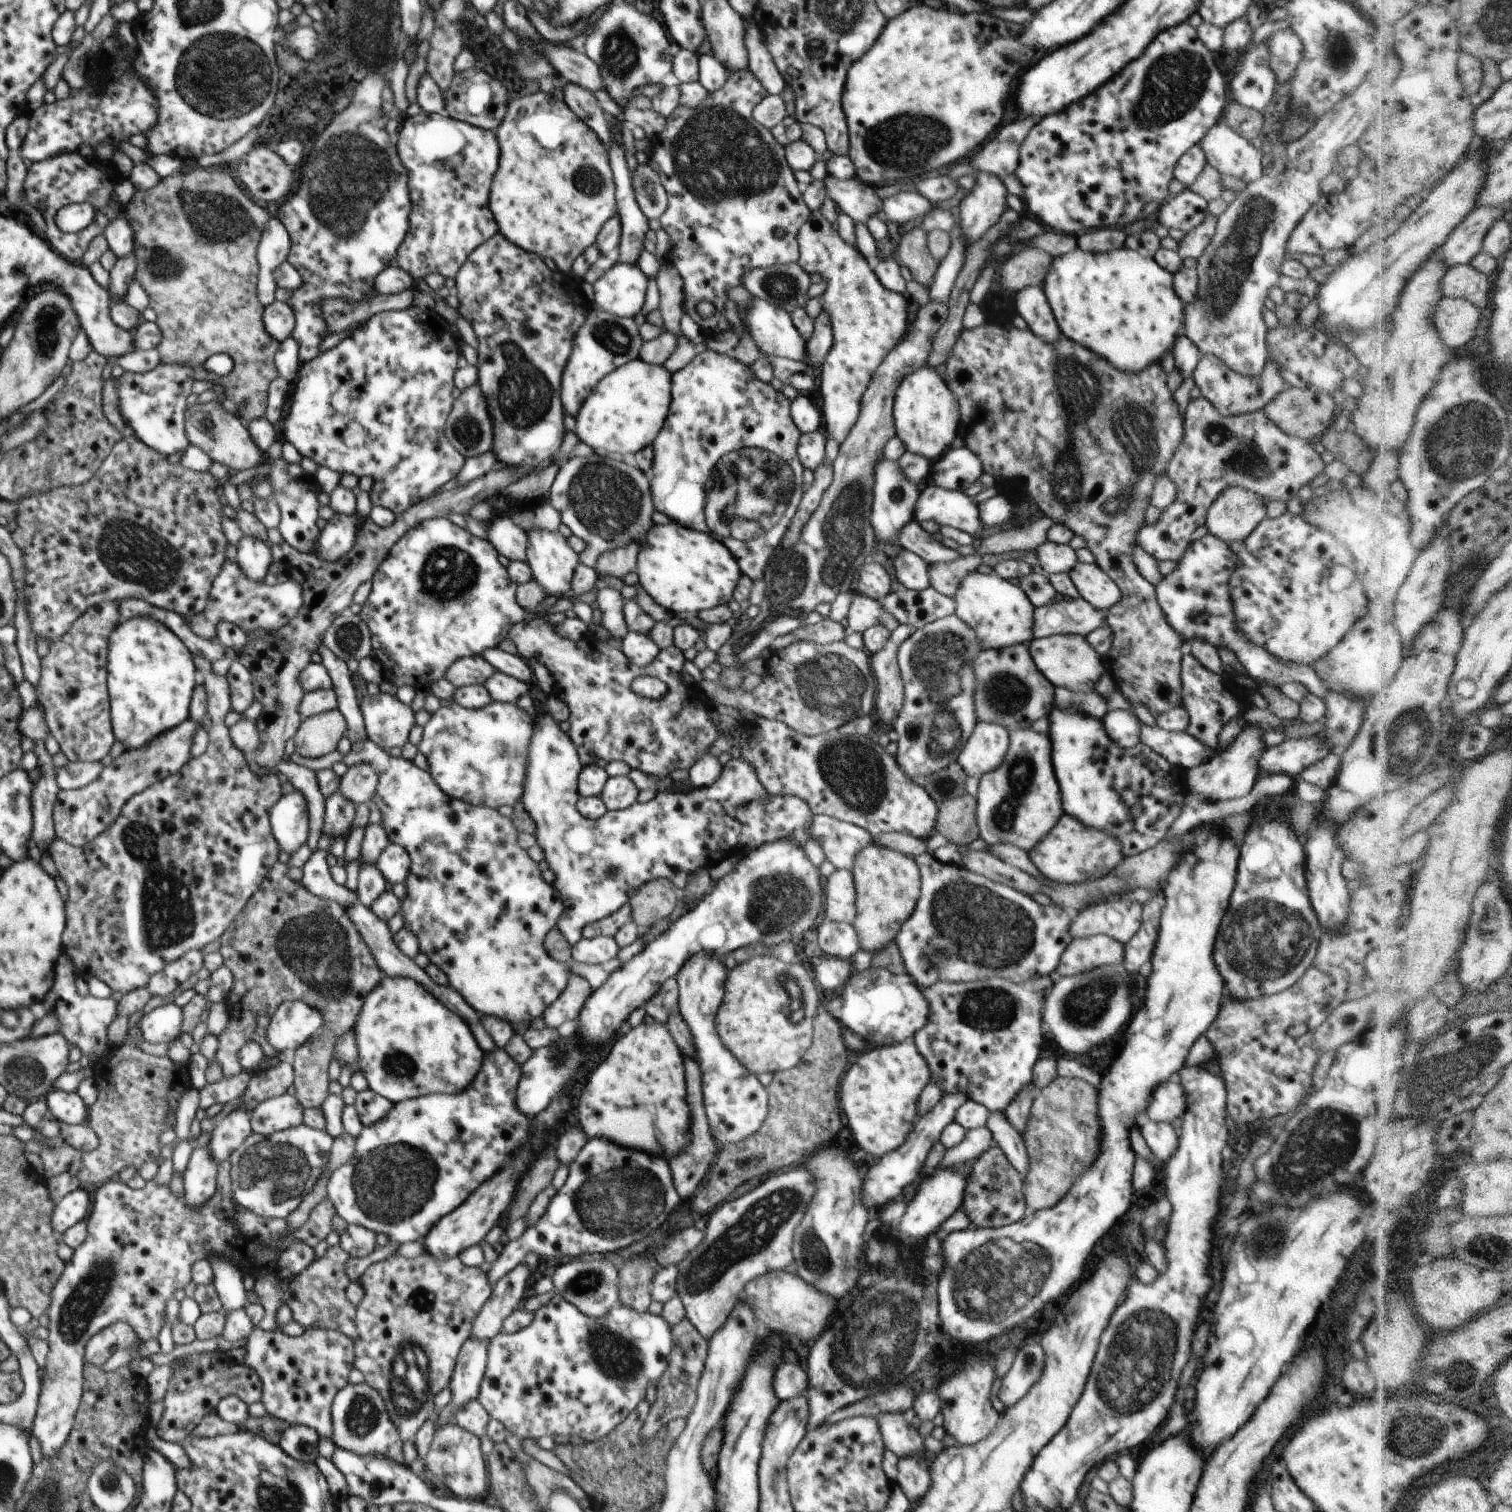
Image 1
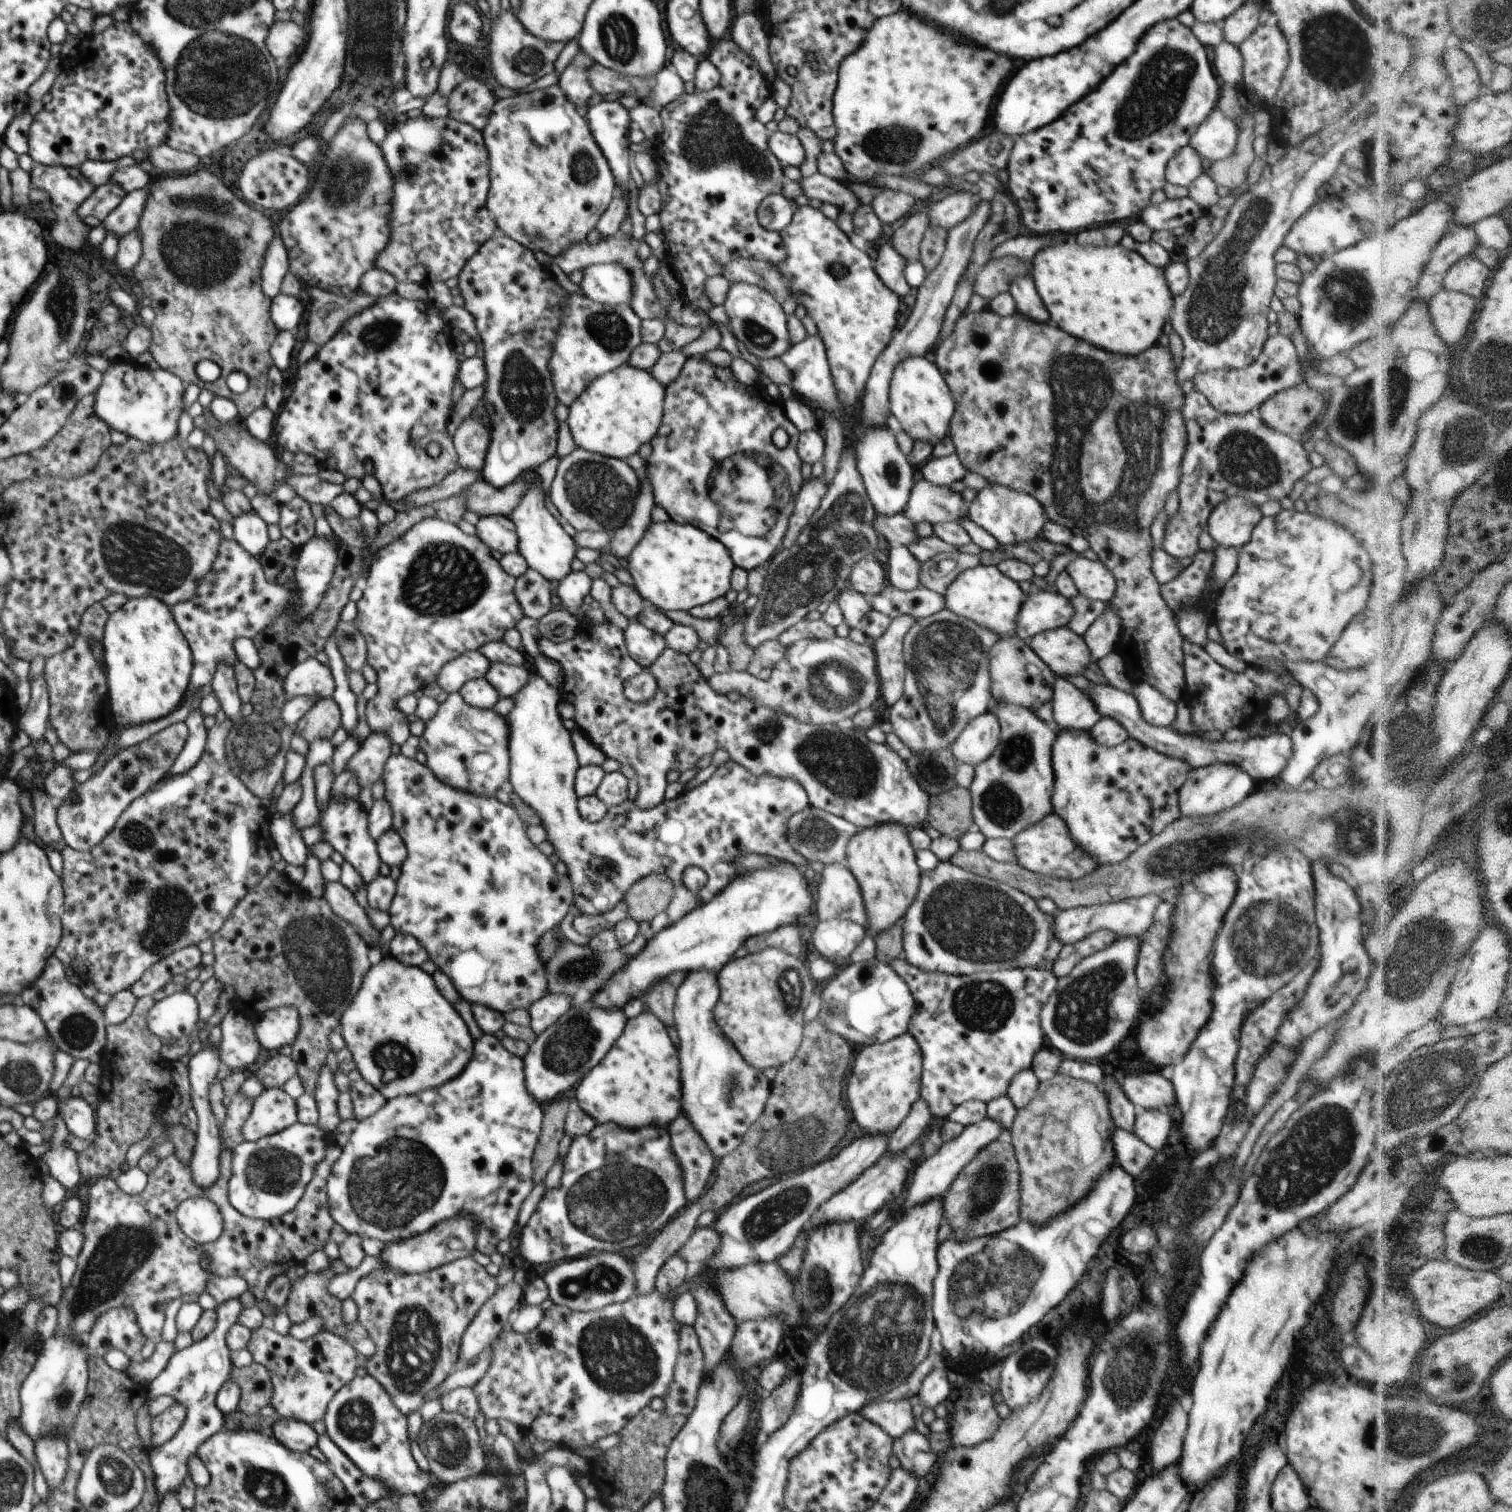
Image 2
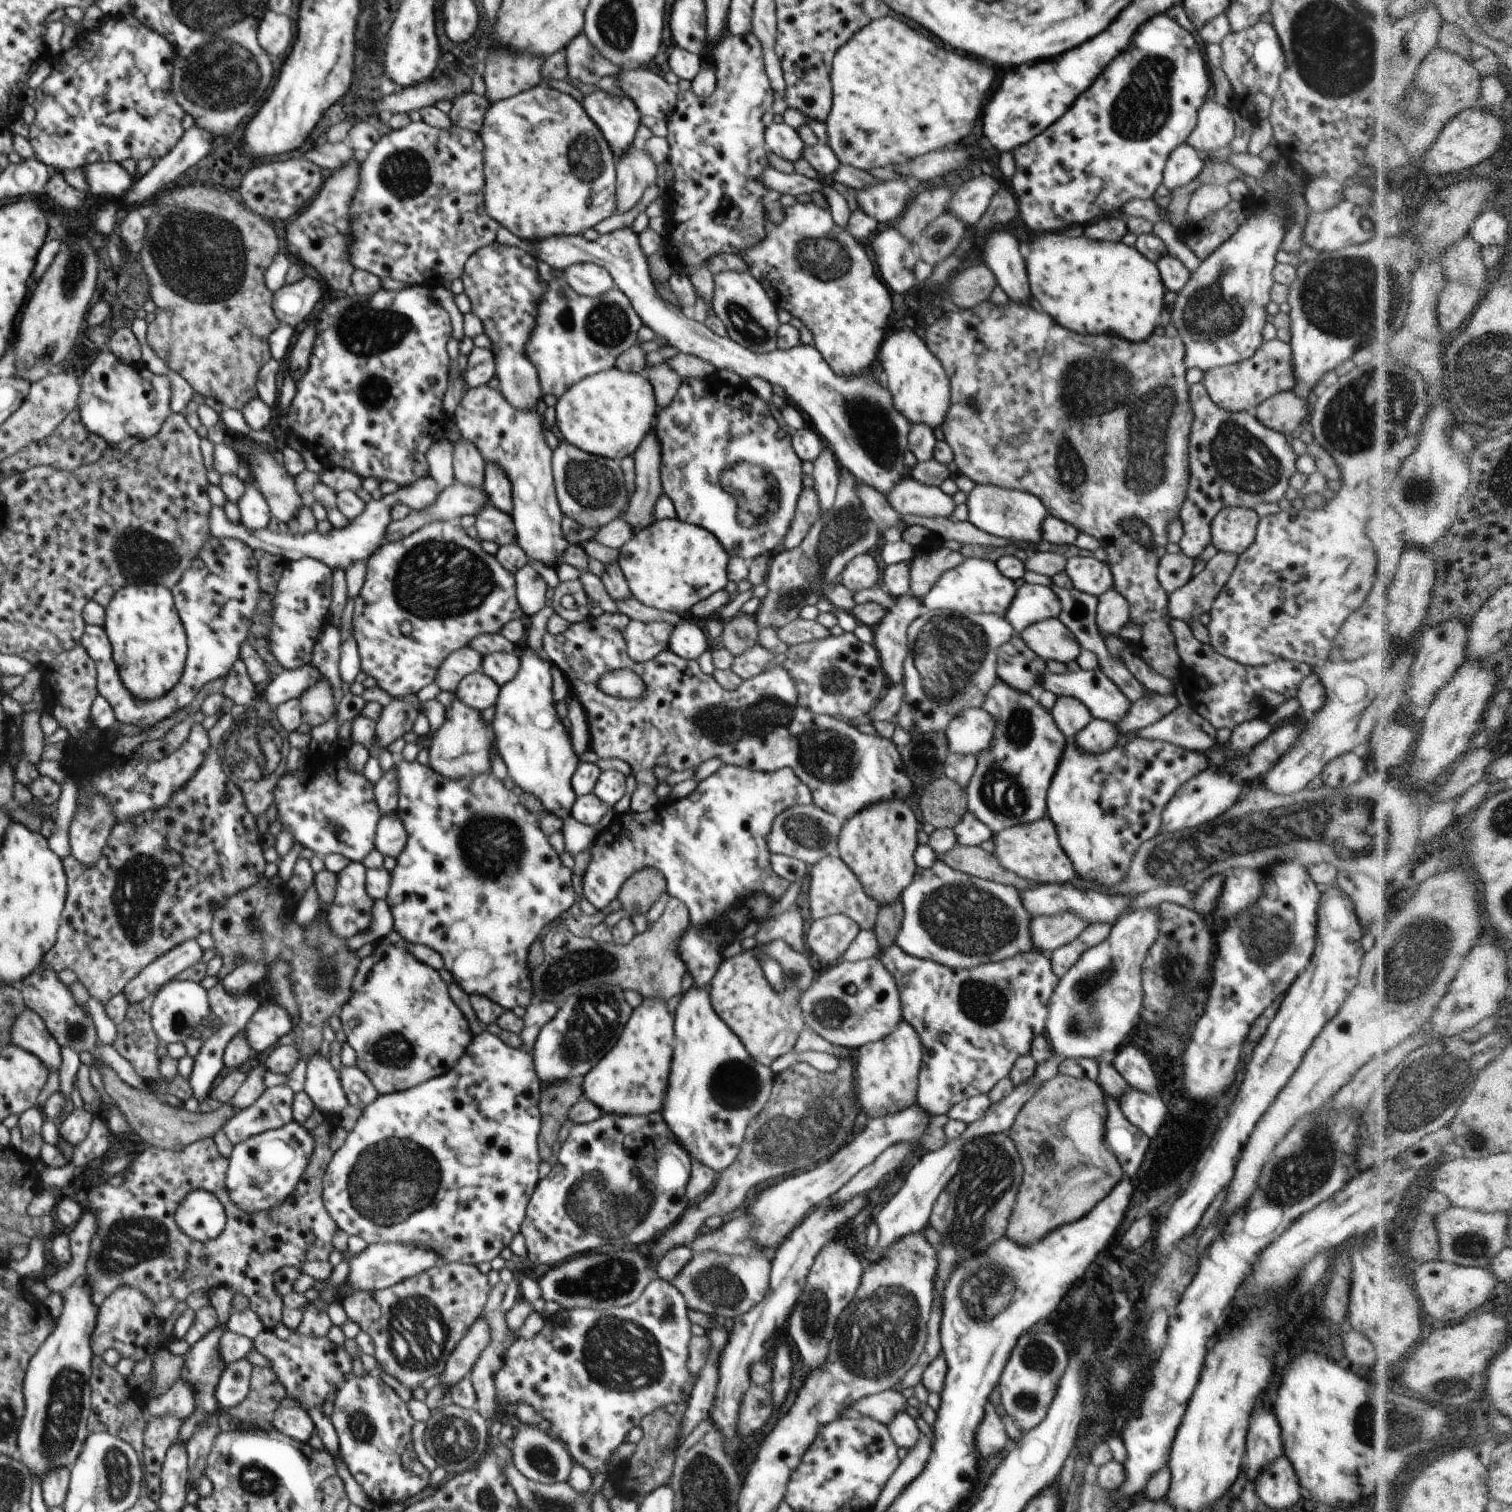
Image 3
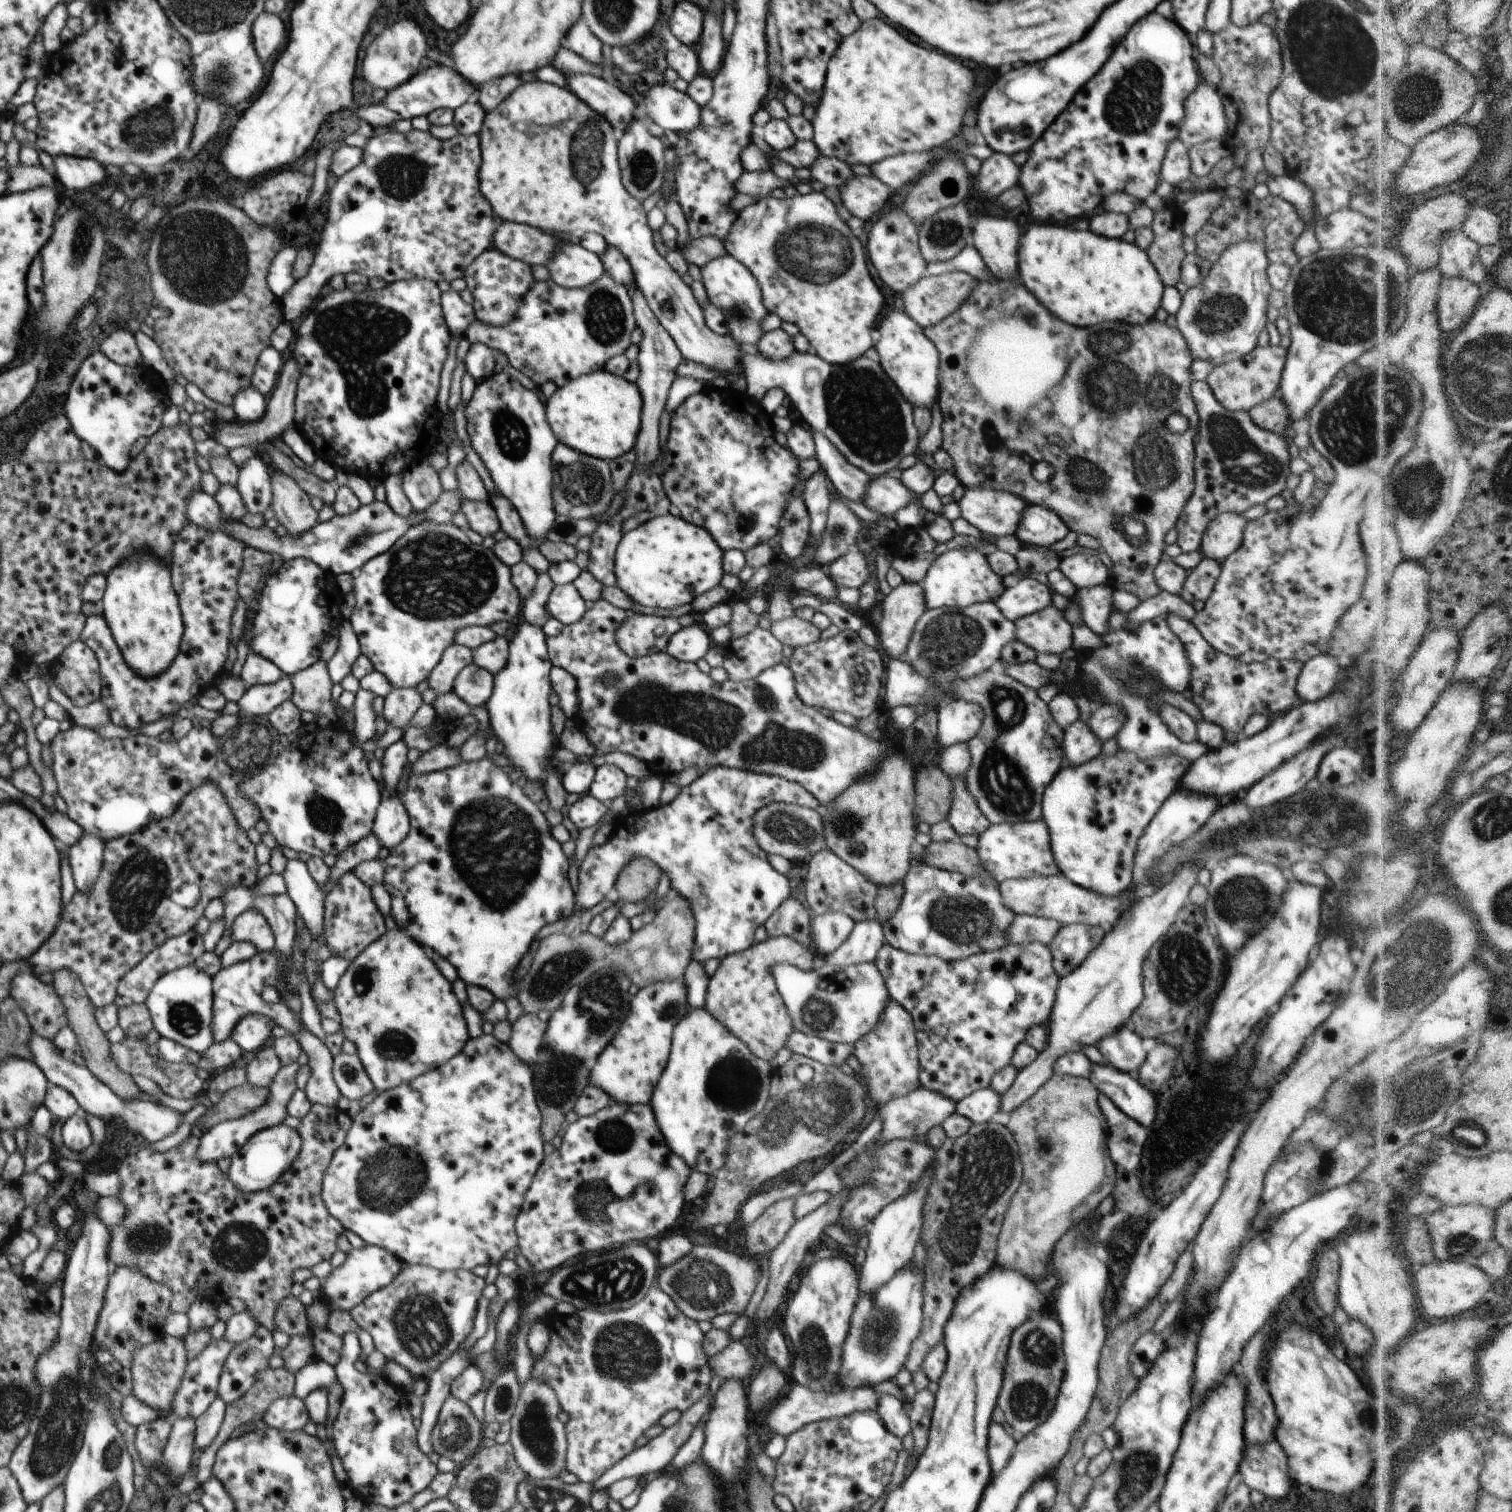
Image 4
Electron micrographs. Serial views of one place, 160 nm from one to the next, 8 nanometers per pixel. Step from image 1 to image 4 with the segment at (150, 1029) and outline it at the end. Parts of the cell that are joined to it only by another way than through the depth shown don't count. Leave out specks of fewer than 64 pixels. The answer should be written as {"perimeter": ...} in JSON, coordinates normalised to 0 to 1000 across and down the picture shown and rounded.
{"perimeter":[[[124,638],[124,640],[120,640],[109,644],[103,649],[95,663],[100,671],[101,680],[105,683],[107,687],[117,689],[126,694],[130,695],[132,698],[141,690],[141,684],[140,682],[141,647],[138,646],[134,642],[131,642],[127,638]]]}

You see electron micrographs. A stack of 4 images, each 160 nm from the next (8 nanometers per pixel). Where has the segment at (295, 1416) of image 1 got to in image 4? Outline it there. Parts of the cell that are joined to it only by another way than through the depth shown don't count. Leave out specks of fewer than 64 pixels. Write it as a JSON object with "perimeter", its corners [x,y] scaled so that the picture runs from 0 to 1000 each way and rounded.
{"perimeter":[[[202,882],[198,884],[192,884],[192,887],[188,892],[183,892],[183,896],[185,896],[188,899],[187,904],[194,909],[202,902],[211,899],[206,888],[206,882]]]}

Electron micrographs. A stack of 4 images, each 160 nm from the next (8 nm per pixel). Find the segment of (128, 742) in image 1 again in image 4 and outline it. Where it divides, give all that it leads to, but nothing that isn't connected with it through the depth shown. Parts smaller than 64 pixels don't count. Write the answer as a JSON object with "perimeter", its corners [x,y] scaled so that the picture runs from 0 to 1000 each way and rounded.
{"perimeter":[[[97,364],[85,368],[71,380],[71,387],[66,406],[71,406],[77,425],[82,427],[85,438],[93,443],[93,447],[101,449],[111,443],[118,432],[122,412],[118,397],[114,388],[111,374]]]}

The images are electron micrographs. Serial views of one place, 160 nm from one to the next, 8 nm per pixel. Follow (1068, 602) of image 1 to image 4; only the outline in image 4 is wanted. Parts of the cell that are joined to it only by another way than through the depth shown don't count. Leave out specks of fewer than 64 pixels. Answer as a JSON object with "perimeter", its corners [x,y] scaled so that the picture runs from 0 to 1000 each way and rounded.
{"perimeter":[[[679,381],[672,388],[665,388],[664,392],[657,397],[661,405],[668,411],[688,405],[696,401],[696,392],[689,382]]]}

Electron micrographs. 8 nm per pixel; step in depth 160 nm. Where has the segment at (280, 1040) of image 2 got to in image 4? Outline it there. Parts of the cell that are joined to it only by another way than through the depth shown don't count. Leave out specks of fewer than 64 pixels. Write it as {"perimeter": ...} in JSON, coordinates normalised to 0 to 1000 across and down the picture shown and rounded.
{"perimeter":[[[174,671],[162,672],[153,682],[153,687],[163,696],[175,693],[176,688],[180,685],[182,676]]]}

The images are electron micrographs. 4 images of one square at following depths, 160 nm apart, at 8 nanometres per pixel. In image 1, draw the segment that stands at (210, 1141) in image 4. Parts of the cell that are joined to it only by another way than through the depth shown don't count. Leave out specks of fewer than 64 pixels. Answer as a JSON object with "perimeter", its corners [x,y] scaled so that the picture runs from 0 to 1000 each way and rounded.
{"perimeter":[[[187,724],[171,729],[165,735],[168,749],[177,751],[200,743],[200,731],[194,724]]]}

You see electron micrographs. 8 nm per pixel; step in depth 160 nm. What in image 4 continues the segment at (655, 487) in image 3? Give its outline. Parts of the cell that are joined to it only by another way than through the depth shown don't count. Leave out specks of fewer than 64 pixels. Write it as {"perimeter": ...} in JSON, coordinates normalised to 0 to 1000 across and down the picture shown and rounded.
{"perimeter":[[[421,189],[414,190],[416,192],[419,200],[421,216],[425,220],[425,225],[422,228],[423,235],[421,235],[423,247],[420,253],[425,261],[425,271],[424,272],[424,282],[419,296],[421,300],[419,310],[422,308],[423,310],[429,312],[429,310],[432,311],[433,306],[437,303],[437,290],[435,290],[437,276],[438,276],[438,272],[439,272],[442,257],[448,249],[447,243],[451,239],[452,234],[447,229],[447,226],[443,222],[443,220],[437,214],[433,206],[429,202],[425,192]]]}

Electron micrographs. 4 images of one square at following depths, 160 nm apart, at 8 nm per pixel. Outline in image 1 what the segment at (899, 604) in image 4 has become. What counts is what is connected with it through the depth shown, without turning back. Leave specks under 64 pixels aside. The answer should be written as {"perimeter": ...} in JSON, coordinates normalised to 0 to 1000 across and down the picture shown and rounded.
{"perimeter":[[[593,413],[585,429],[575,433],[577,444],[579,448],[579,472],[583,479],[591,480],[593,473],[598,466],[599,455],[593,437],[595,427],[602,421],[601,413]]]}

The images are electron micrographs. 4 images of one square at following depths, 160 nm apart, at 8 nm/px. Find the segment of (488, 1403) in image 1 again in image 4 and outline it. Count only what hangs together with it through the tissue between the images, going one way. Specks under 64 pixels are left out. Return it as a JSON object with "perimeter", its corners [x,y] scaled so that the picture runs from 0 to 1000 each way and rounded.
{"perimeter":[[[431,850],[429,856],[419,864],[415,866],[405,866],[400,868],[396,867],[390,867],[389,866],[381,866],[376,870],[370,870],[366,868],[362,871],[361,874],[363,880],[363,887],[361,890],[360,896],[355,897],[352,896],[353,903],[351,911],[361,915],[367,921],[371,933],[376,935],[376,940],[374,942],[375,950],[375,962],[374,972],[380,975],[386,981],[392,981],[396,979],[399,974],[405,970],[411,964],[417,962],[420,958],[421,952],[430,944],[432,942],[435,942],[442,933],[454,933],[456,930],[464,925],[469,919],[470,913],[471,911],[471,905],[470,899],[467,898],[465,894],[466,882],[462,878],[460,873],[455,872],[435,850]]]}

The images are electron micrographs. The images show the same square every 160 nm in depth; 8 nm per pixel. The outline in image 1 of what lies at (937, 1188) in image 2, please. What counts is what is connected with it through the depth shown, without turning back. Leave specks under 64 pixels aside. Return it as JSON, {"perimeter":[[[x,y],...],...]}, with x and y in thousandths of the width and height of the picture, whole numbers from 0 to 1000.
{"perimeter":[[[653,745],[646,747],[640,747],[638,754],[634,758],[626,760],[624,766],[620,772],[629,773],[632,771],[640,771],[642,772],[657,757],[657,751]]]}

